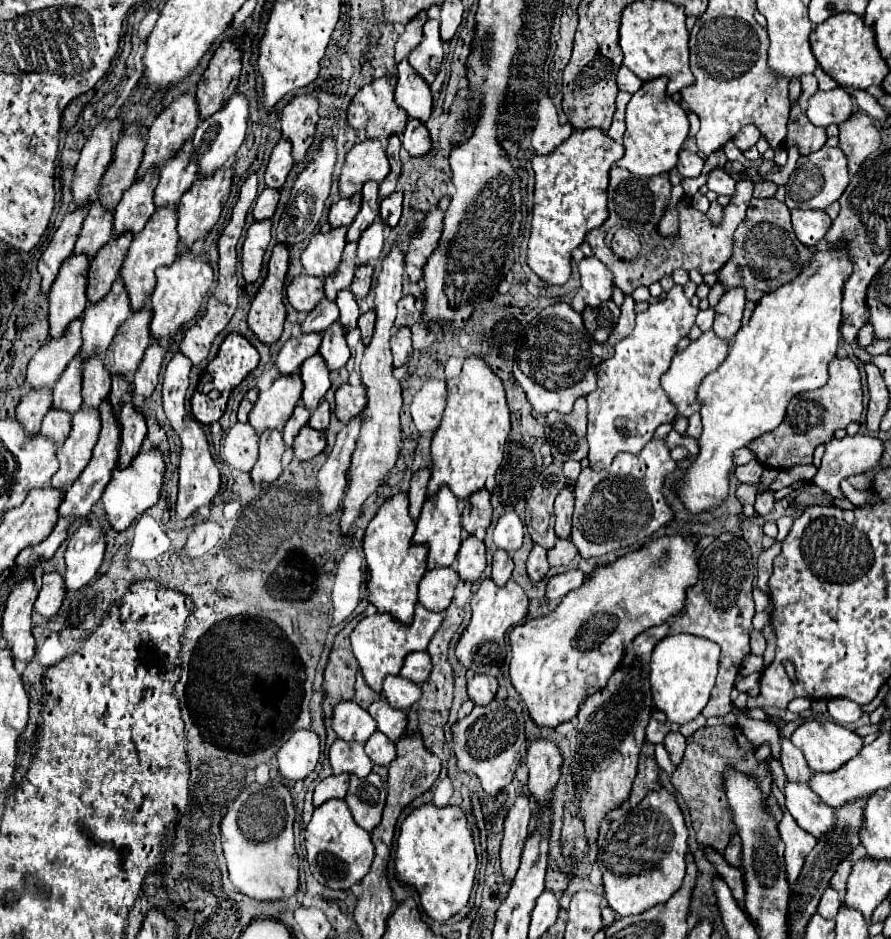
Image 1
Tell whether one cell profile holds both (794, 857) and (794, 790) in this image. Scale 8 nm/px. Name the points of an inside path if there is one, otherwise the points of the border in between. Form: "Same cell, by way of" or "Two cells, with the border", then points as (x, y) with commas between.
Two cells, with the border (782, 790), (785, 795), (785, 807), (787, 807), (788, 814), (792, 815), (792, 818), (801, 829), (817, 838)

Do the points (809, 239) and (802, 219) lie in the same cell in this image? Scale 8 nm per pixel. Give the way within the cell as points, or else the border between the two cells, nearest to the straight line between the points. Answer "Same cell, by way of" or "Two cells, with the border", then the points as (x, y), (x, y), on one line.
Same cell, by way of (803, 230)

